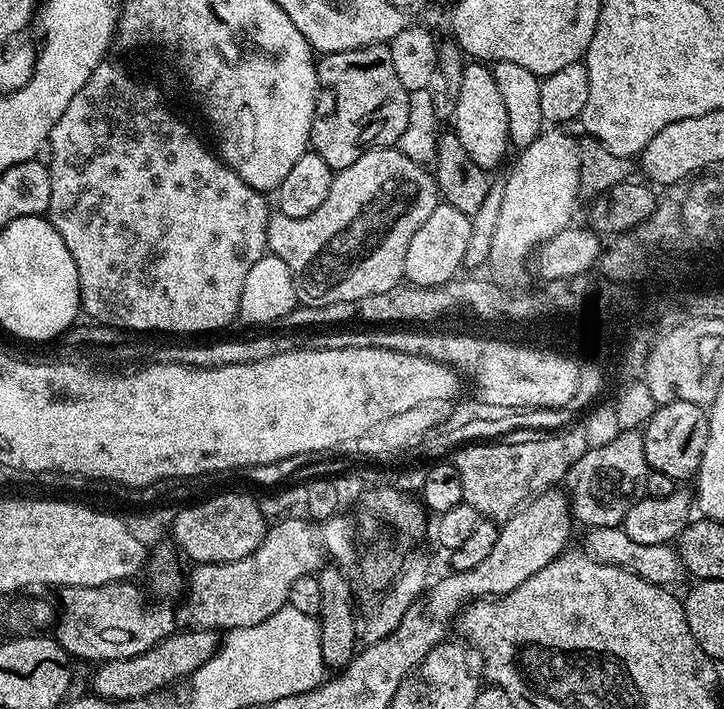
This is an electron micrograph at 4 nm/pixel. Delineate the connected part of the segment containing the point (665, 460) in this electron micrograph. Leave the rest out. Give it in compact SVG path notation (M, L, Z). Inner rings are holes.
M670 402L659 405L642 429L649 469L661 472L677 482L691 481L700 471L702 454L708 441L708 413L694 402Z

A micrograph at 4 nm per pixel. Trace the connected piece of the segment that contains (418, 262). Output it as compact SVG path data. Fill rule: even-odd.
M443 202L437 203L434 214L418 226L414 238L410 238L410 247L406 250L404 280L414 286L438 286L447 280L457 279L463 267L466 246L469 245L472 217L454 210L454 206Z

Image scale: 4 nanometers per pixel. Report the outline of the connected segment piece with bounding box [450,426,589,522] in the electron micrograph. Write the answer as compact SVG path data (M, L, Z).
M563 427L547 434L536 434L533 440L510 442L469 442L451 453L450 463L462 478L464 503L474 506L485 520L503 522L534 496L555 489L568 475L570 466L586 454L588 434L583 427Z

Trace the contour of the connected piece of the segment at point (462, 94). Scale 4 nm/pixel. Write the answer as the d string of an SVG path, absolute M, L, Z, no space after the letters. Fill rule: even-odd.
M468 62L463 65L454 97L454 113L456 112L456 137L462 142L466 154L478 162L485 170L493 170L499 166L504 155L510 149L508 139L508 119L506 106L502 103L502 94L498 91L498 82L494 82L491 67L484 62Z

